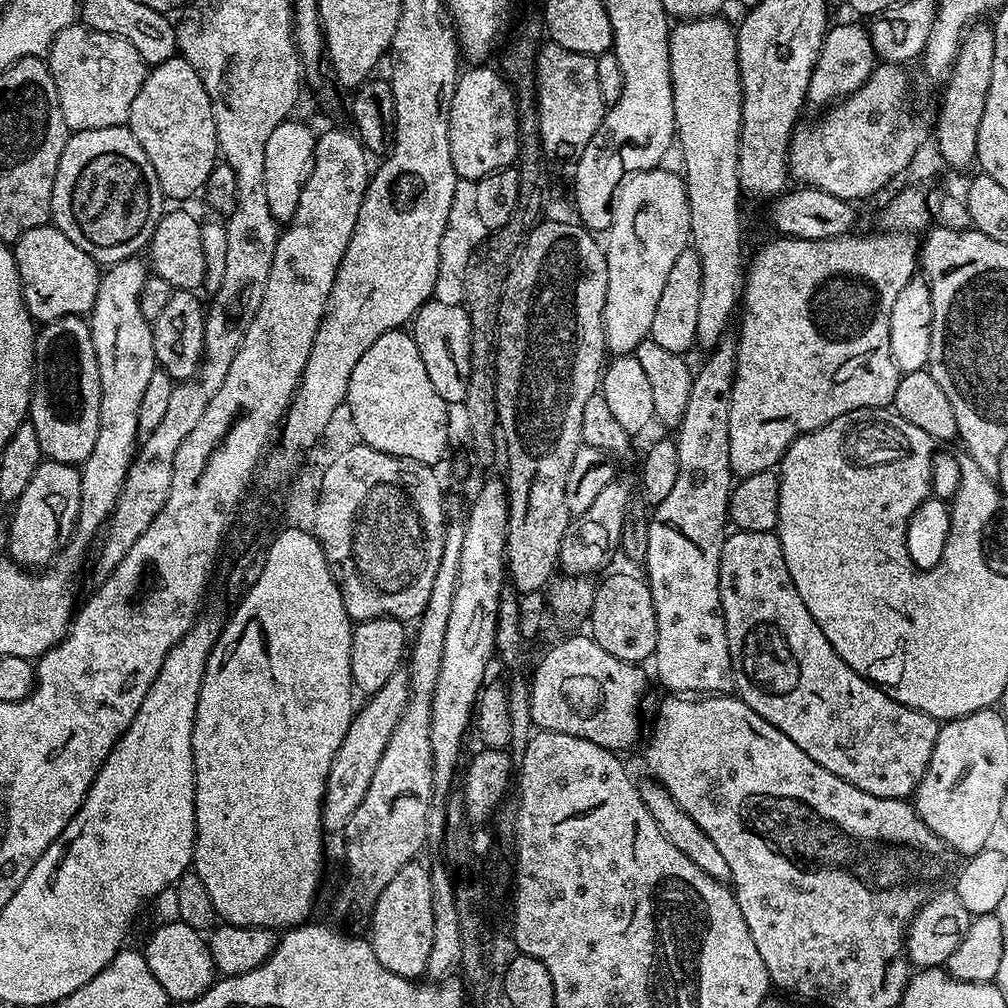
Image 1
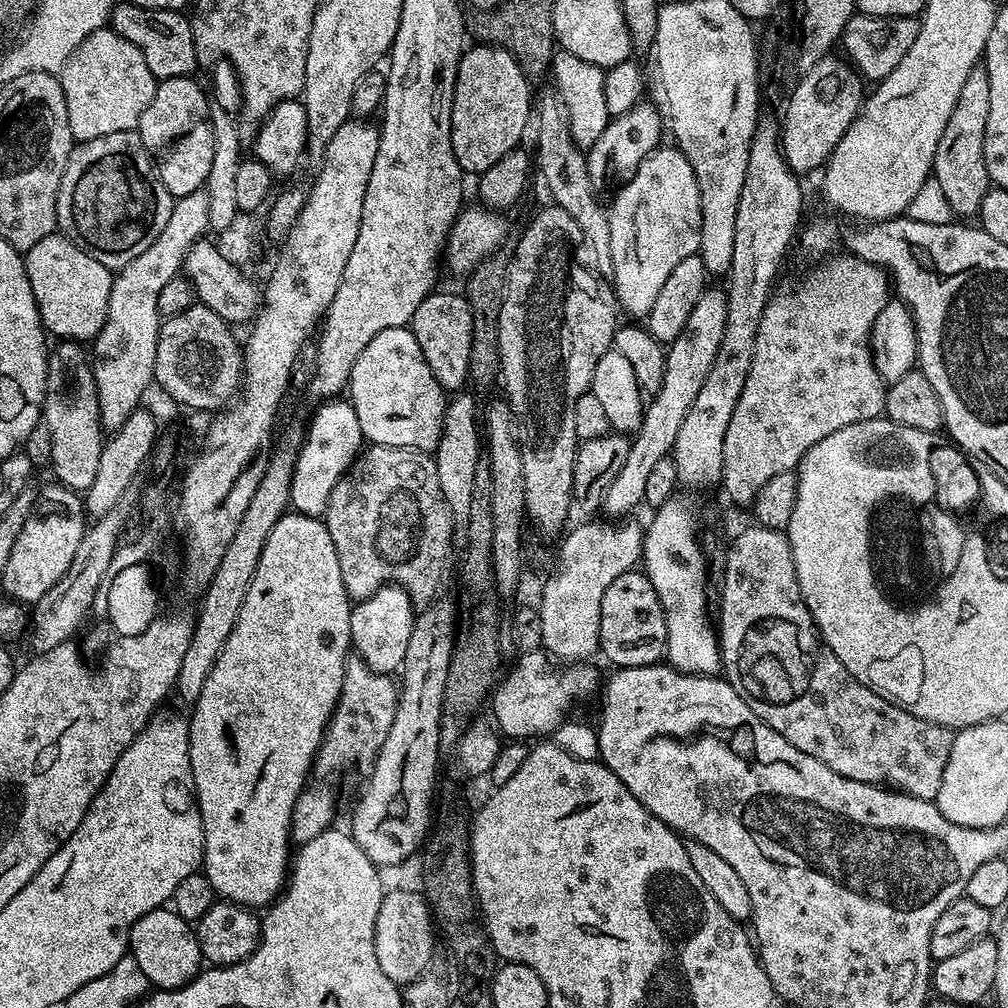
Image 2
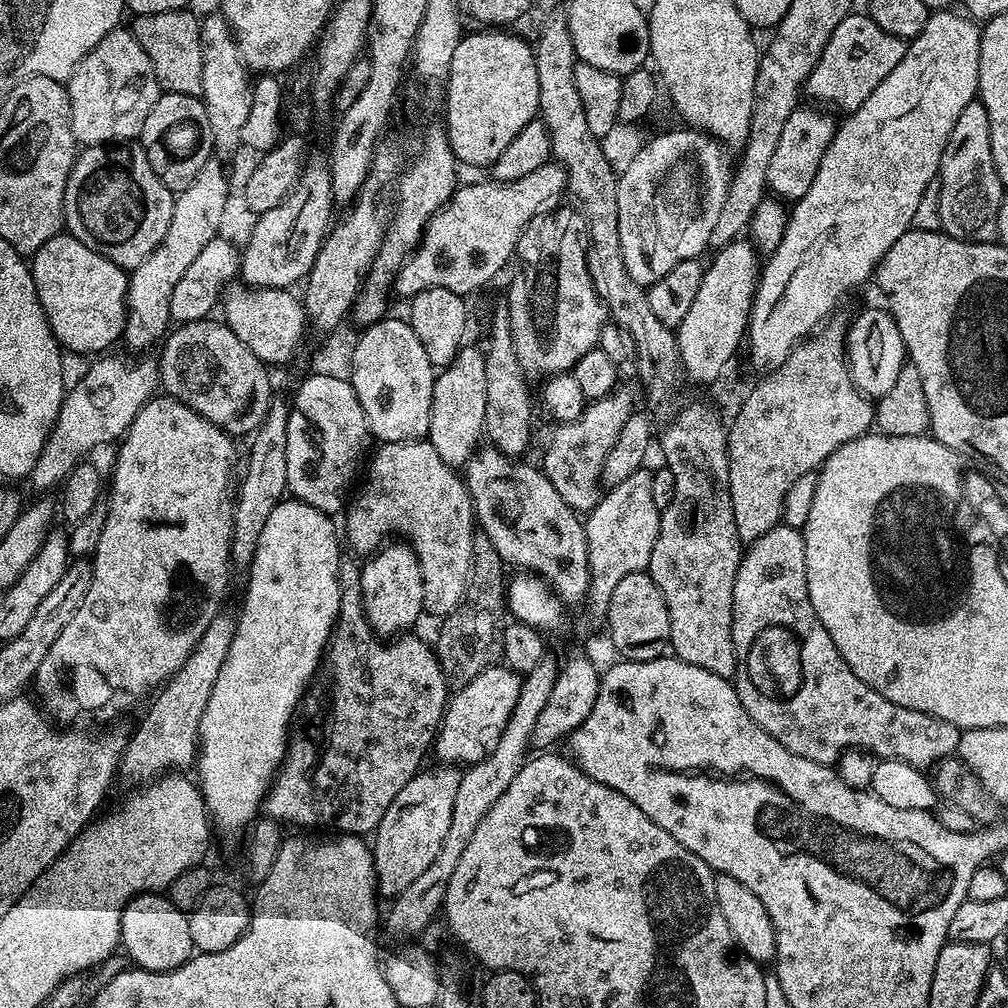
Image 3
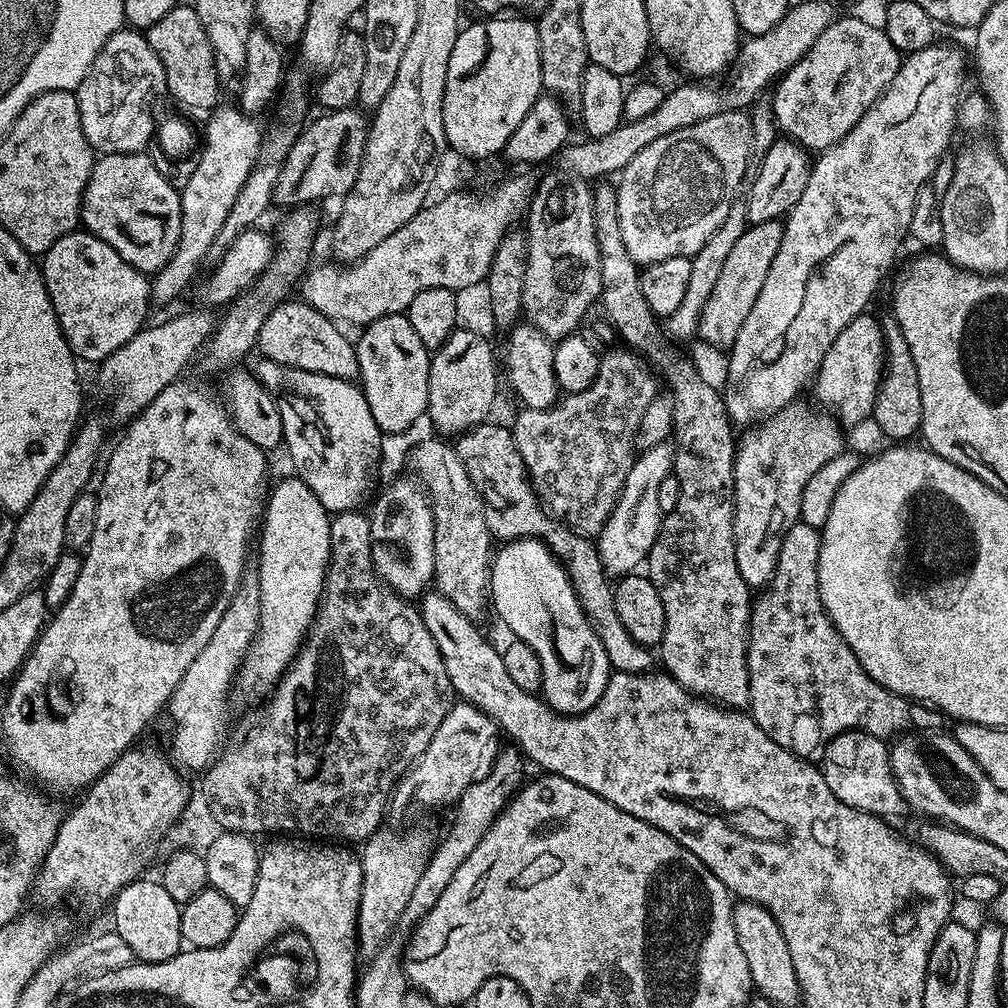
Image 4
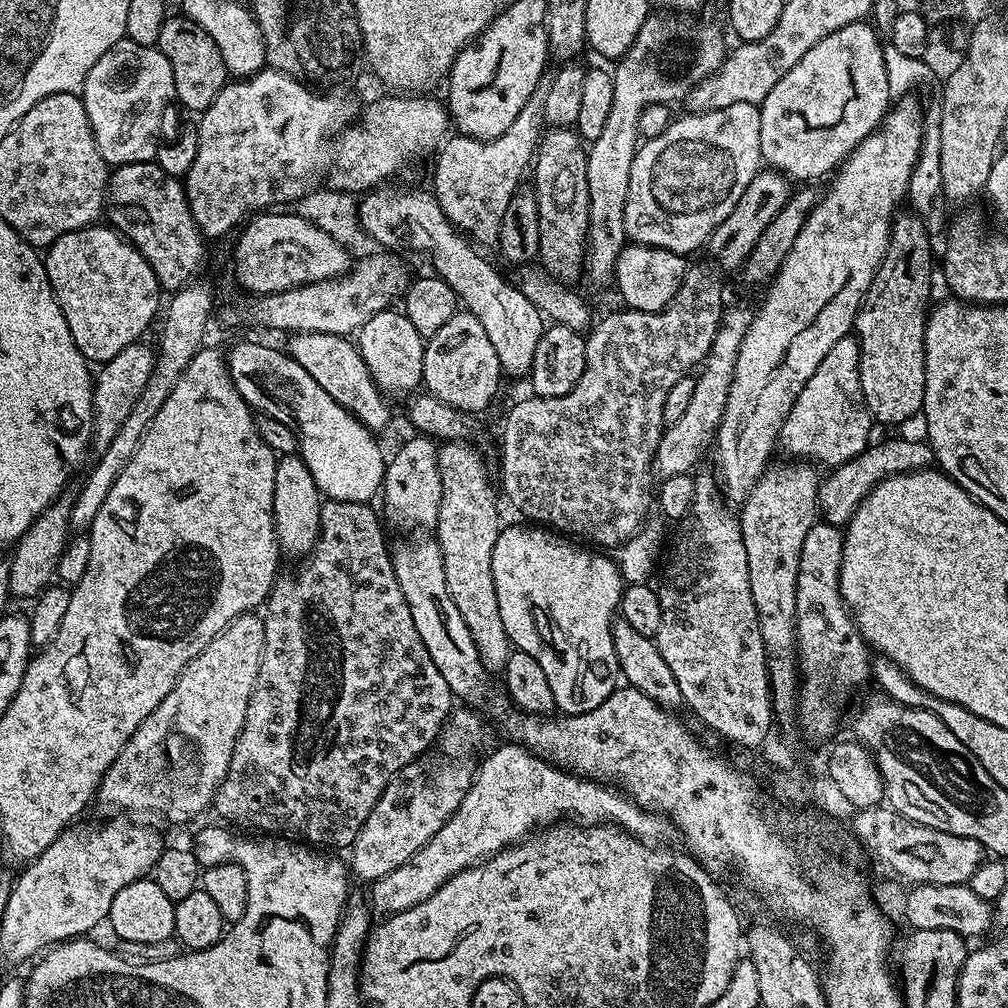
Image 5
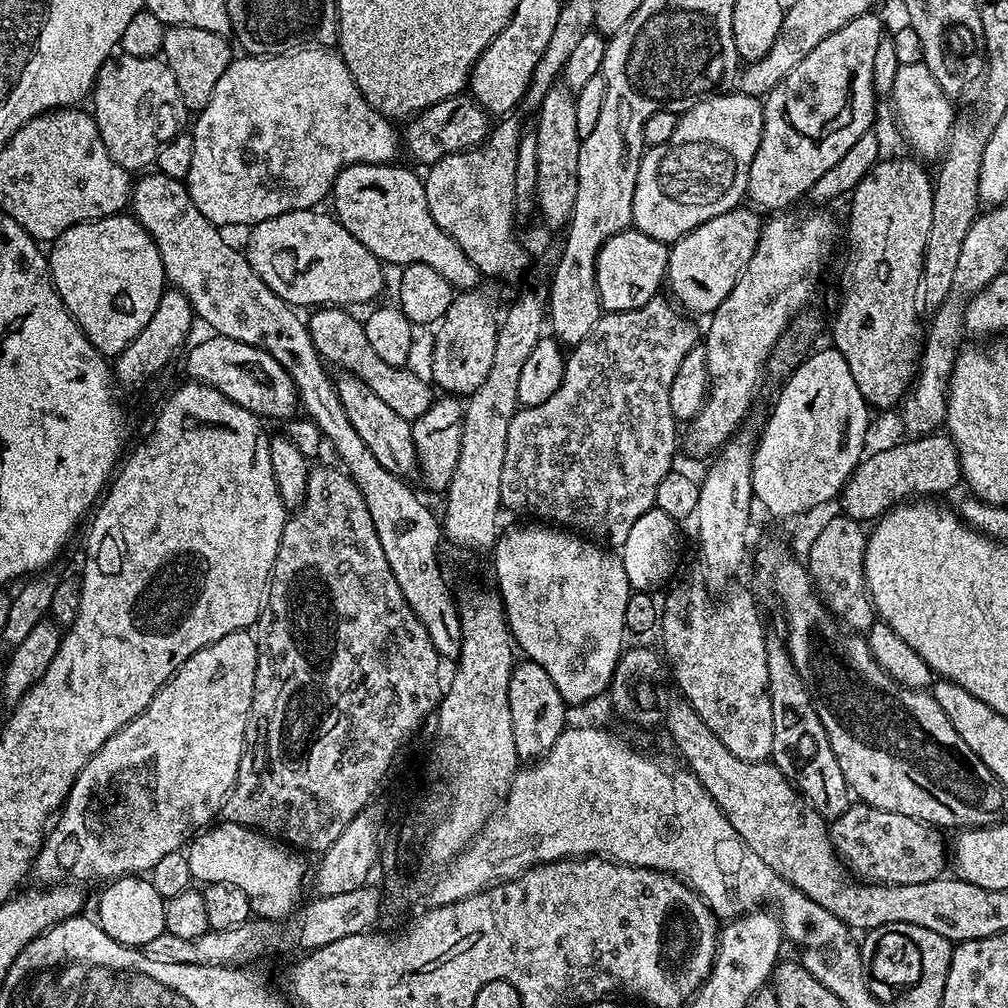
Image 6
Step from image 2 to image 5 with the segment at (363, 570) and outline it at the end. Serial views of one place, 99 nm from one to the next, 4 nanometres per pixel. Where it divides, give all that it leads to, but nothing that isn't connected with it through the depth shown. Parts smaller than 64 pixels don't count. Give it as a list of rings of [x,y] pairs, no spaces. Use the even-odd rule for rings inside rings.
[[[444,442],[439,445],[442,506],[434,536],[439,541],[444,559],[450,598],[454,598],[458,614],[462,614],[466,627],[470,629],[470,638],[474,638],[474,646],[478,646],[484,667],[489,673],[496,674],[503,669],[510,651],[506,626],[502,626],[502,614],[498,614],[498,594],[494,590],[492,573],[494,542],[498,542],[502,521],[496,509],[497,489],[493,477],[492,480],[488,477],[488,468],[479,450],[470,445],[468,442]]]

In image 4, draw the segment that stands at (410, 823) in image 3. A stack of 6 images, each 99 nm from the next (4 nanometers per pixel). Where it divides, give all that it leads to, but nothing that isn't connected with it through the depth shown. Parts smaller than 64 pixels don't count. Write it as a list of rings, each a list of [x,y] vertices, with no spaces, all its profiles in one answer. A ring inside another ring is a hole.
[[[412,828],[409,832],[384,832],[378,830],[372,837],[363,841],[364,856],[359,857],[362,866],[362,888],[358,902],[356,919],[356,947],[365,961],[373,960],[378,950],[389,939],[393,928],[404,913],[418,878],[428,865],[428,858],[434,851],[434,839],[428,828]]]

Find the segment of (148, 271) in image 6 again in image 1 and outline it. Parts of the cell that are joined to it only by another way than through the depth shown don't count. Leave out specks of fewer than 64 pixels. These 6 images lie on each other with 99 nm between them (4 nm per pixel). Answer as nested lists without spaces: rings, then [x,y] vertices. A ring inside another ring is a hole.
[[[49,222],[26,230],[14,241],[12,253],[18,266],[24,305],[33,321],[48,324],[63,316],[84,316],[91,313],[102,275],[101,265],[86,250],[78,250],[62,230]]]

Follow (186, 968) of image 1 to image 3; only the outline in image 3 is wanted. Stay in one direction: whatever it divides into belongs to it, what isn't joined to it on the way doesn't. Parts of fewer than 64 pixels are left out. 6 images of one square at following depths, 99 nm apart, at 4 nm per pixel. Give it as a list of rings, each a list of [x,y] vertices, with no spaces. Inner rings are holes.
[[[164,894],[133,896],[124,908],[120,943],[129,961],[147,972],[169,972],[192,959],[194,949],[187,915]]]

